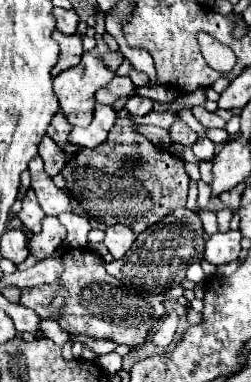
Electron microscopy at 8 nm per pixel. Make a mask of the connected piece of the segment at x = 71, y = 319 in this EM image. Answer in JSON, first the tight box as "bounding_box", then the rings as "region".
{"bounding_box":[20,249,164,347],"region":[[[90,249],[66,251],[62,257],[62,265],[64,271],[58,281],[50,285],[24,289],[20,305],[36,311],[40,319],[48,319],[48,301],[52,301],[52,297],[56,295],[66,297],[68,305],[64,317],[60,317],[60,327],[74,337],[88,335],[96,339],[112,339],[116,343],[138,347],[140,343],[144,343],[146,335],[154,329],[156,321],[164,315],[164,305],[158,301],[156,295],[152,293],[138,295],[126,289],[118,279],[106,273],[102,257],[98,257]]]}

